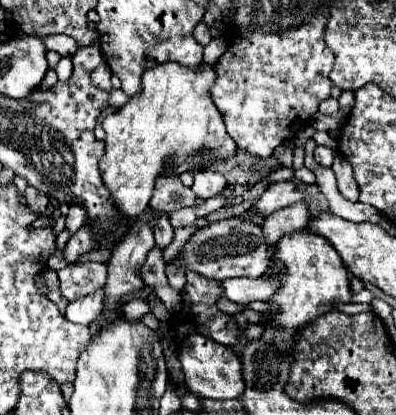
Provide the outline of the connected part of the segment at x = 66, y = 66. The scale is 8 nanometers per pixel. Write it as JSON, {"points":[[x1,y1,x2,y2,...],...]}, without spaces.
{"points":[[63,57,63,59,57,63,55,71,57,71,59,81,61,81,61,83,67,83,67,81,71,79,71,73,73,73,73,63,71,63,71,57]]}

